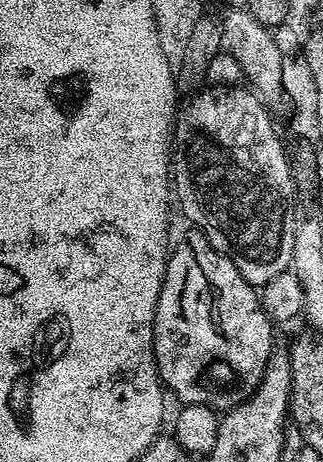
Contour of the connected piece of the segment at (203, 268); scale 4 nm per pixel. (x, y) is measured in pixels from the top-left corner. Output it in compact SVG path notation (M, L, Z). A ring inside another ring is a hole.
M190 229L176 243L166 261L166 275L162 279L162 291L154 310L154 361L158 364L158 374L169 394L171 391L176 398L182 399L183 404L199 403L215 409L234 408L250 398L265 373L270 356L276 350L275 324L262 307L253 286L234 284L230 279L214 283L214 275L234 277L238 275L238 270L233 261L215 249L201 231Z

